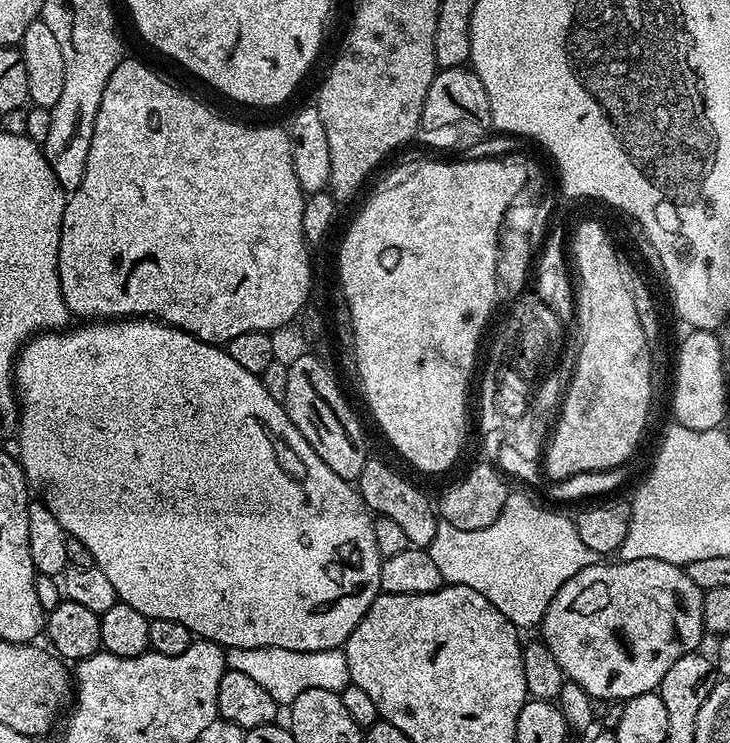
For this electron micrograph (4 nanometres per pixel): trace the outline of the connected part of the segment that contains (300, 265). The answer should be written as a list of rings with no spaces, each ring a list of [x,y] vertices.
[[[125,58],[120,61],[115,70],[110,74],[110,82],[106,82],[106,90],[102,90],[102,102],[98,106],[98,118],[94,122],[94,134],[90,142],[90,154],[86,154],[86,174],[82,174],[82,186],[78,186],[76,192],[67,197],[64,206],[64,217],[62,218],[62,230],[60,231],[60,245],[58,246],[58,274],[62,286],[62,298],[66,302],[69,313],[73,317],[85,316],[88,322],[108,322],[113,318],[151,318],[174,328],[181,328],[189,332],[191,336],[197,336],[199,340],[205,340],[208,344],[217,346],[227,345],[230,338],[238,338],[238,334],[250,334],[251,332],[275,333],[275,328],[288,324],[292,319],[299,317],[309,303],[308,291],[312,288],[312,260],[308,257],[310,245],[304,238],[302,230],[302,210],[306,193],[300,188],[298,174],[294,174],[294,158],[292,157],[292,137],[287,131],[280,128],[251,128],[248,124],[235,124],[216,112],[211,112],[200,100],[195,100],[188,92],[175,88],[168,80],[163,80],[154,69],[140,60]]]

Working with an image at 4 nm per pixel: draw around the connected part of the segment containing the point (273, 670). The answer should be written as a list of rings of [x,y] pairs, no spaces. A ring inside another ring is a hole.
[[[230,648],[226,652],[226,664],[229,669],[238,674],[246,674],[252,681],[258,682],[270,698],[276,700],[277,705],[287,706],[292,703],[302,690],[330,690],[331,692],[341,693],[349,684],[350,666],[346,662],[343,651],[339,648],[334,650],[314,650],[313,652],[299,652],[298,650],[282,650],[281,648]]]

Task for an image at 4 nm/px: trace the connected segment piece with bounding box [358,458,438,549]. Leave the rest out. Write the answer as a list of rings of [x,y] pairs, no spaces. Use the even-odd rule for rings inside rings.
[[[365,459],[358,481],[358,491],[369,512],[398,522],[398,526],[406,533],[409,545],[427,549],[428,544],[434,542],[438,512],[433,501],[431,504],[422,489],[415,488],[402,473],[395,472],[386,461]]]

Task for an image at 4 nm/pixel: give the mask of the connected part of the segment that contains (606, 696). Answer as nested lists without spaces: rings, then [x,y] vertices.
[[[658,558],[615,563],[597,562],[574,574],[550,602],[538,632],[571,683],[582,686],[592,699],[623,702],[638,694],[657,691],[662,678],[666,678],[666,670],[687,652],[701,647],[700,639],[706,636],[705,589],[694,586],[681,565],[662,562]]]

